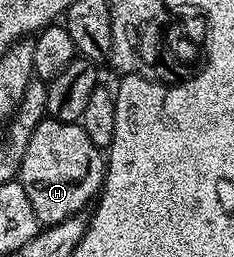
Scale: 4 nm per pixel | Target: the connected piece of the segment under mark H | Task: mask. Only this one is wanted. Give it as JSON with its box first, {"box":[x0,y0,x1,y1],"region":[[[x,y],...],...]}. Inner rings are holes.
{"box":[17,117,105,227],"region":[[[46,117],[33,129],[25,145],[22,159],[19,160],[17,181],[25,189],[25,197],[29,197],[29,205],[33,213],[39,218],[40,224],[52,227],[69,217],[80,214],[87,202],[98,196],[105,174],[105,155],[93,141],[89,141],[89,133],[79,123],[62,123],[56,119]]]}

